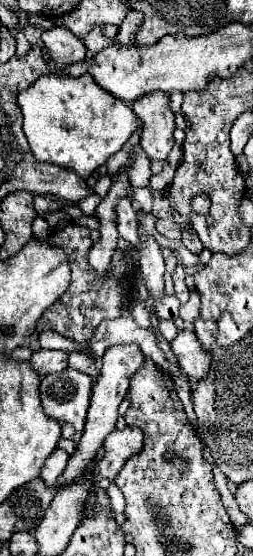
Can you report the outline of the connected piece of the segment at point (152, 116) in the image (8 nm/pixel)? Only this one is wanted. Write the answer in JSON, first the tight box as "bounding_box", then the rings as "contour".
{"bounding_box":[132,93,174,161],"contour":[[[152,93],[136,99],[132,111],[142,121],[140,147],[152,161],[164,161],[174,145],[174,115],[168,109],[166,93]]]}

